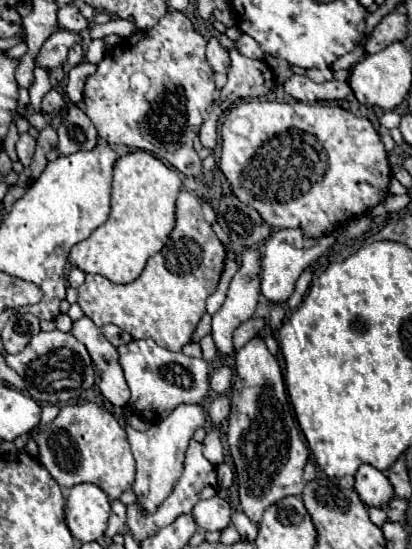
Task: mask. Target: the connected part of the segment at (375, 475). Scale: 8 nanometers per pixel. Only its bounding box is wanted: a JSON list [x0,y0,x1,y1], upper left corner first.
[354,465,394,507]

